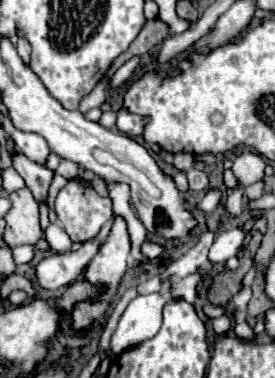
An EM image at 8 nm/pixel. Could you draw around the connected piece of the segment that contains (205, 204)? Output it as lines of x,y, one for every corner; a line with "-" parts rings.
209,190
209,192
201,198
201,202
197,204
197,208
207,214
211,214
211,212
219,206
219,202
221,202
221,192
219,192
219,190

